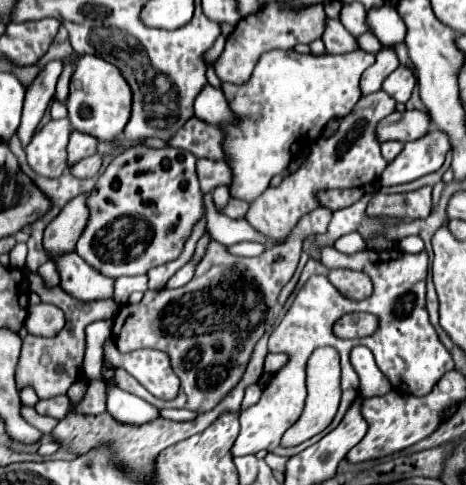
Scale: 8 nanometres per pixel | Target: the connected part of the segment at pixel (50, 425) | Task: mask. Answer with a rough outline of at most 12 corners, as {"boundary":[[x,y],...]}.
{"boundary":[[22,406],[22,414],[34,428],[50,434],[56,418],[42,416],[34,408]]}

